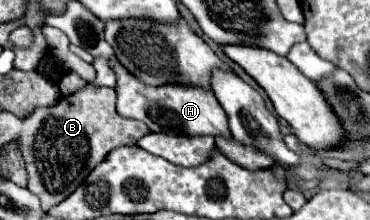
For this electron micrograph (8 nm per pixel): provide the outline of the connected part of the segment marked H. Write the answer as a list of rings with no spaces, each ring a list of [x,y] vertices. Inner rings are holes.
[[[118,60],[112,62],[118,84],[118,114],[124,118],[140,120],[144,122],[152,132],[160,134],[172,134],[172,136],[224,136],[232,138],[228,128],[228,118],[216,100],[216,96],[204,88],[190,88],[190,86],[144,86],[140,84],[124,66],[118,64]]]

